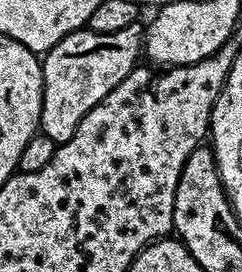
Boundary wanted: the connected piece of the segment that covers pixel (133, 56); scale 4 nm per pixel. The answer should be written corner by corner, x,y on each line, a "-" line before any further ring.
138,26
117,29
117,33
96,35
74,31
65,36
41,59
43,104
39,126
56,145
75,136
75,126
137,66
141,59
141,31

